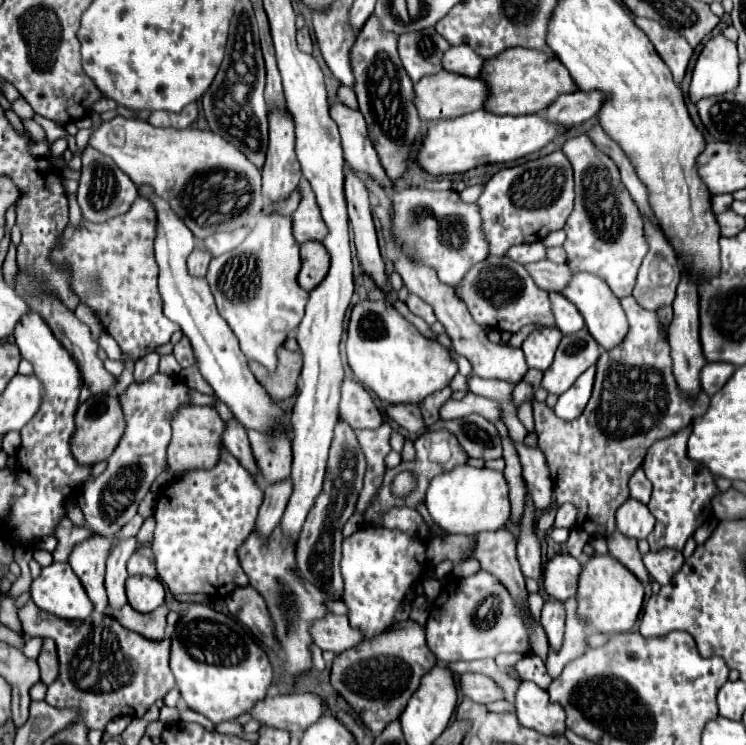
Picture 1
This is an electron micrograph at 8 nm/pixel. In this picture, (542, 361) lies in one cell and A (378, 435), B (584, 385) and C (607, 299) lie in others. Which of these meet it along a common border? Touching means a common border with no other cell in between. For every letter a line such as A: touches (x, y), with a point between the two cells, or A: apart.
A: apart
B: apart
C: apart

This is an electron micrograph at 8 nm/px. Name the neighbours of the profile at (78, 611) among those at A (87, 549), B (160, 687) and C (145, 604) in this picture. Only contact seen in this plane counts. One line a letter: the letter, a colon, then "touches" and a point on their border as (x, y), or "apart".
A: touches (82, 585)
B: touches (58, 616)
C: apart

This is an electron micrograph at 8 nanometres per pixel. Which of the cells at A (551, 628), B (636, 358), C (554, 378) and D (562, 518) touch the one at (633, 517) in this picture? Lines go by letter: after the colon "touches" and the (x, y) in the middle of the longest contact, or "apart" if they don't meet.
A: apart
B: touches (617, 509)
C: apart
D: apart

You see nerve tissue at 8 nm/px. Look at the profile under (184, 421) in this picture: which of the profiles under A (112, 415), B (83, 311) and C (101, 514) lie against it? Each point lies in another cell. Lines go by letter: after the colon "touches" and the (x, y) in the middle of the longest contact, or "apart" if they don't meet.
A: apart
B: apart
C: touches (170, 434)

